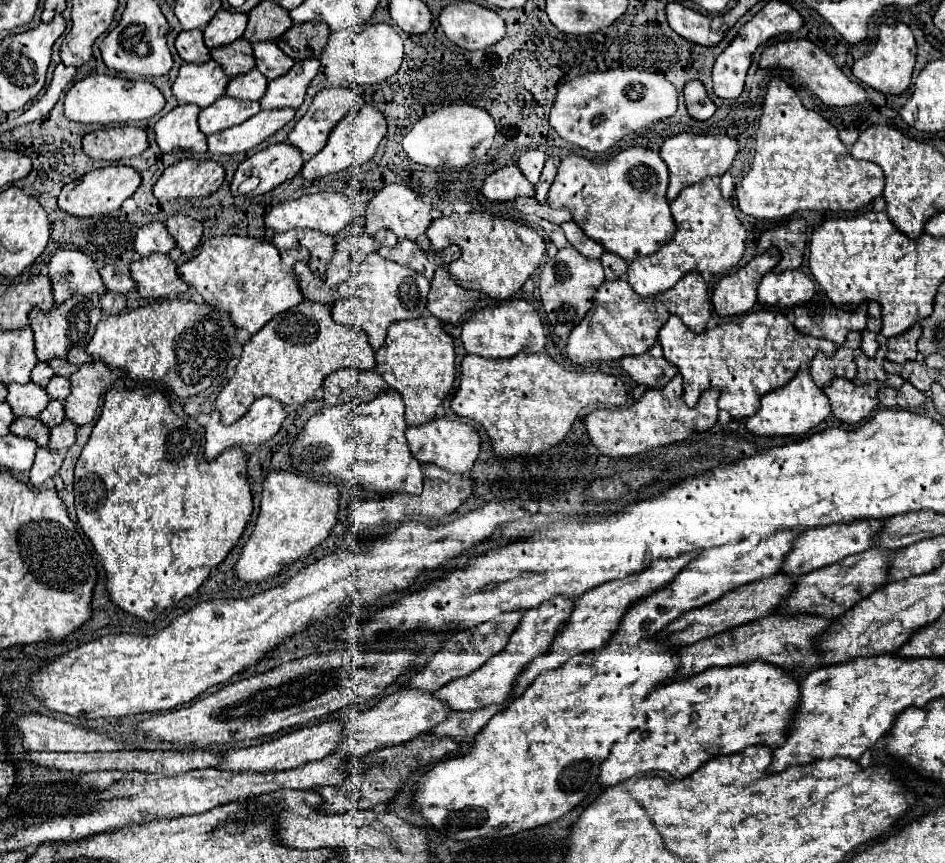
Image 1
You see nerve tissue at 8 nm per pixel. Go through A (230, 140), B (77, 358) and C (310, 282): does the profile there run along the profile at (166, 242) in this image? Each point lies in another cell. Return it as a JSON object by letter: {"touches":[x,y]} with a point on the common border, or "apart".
{"A":"apart","B":"apart","C":"apart"}

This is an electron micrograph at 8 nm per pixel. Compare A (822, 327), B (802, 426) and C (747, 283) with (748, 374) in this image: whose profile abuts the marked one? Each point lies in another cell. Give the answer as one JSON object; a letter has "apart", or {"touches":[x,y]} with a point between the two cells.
{"A":{"touches":[811,335]},"B":{"touches":[774,390]},"C":{"touches":[747,311]}}

